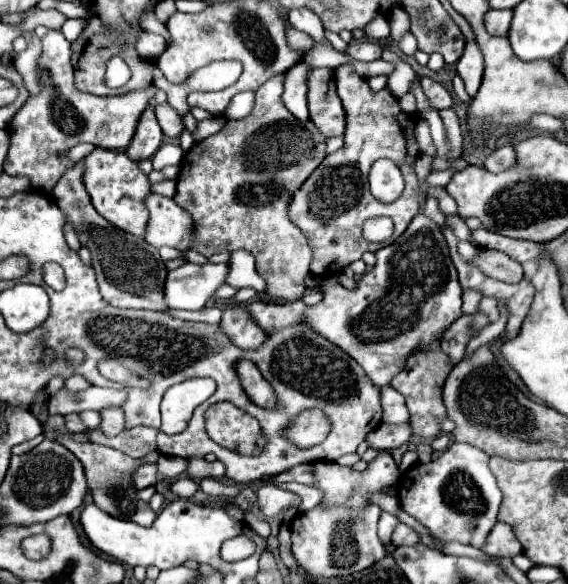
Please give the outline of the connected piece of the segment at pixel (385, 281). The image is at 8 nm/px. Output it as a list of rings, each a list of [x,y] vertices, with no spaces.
[[[421,155],[415,163],[415,171],[419,179],[419,213],[399,239],[377,251],[377,265],[363,275],[355,291],[345,289],[338,276],[330,276],[321,285],[323,301],[313,307],[307,307],[301,299],[291,303],[255,301],[247,307],[265,333],[287,327],[293,321],[307,321],[317,333],[345,349],[380,389],[383,423],[393,425],[409,421],[409,411],[403,395],[390,385],[391,379],[405,367],[411,351],[415,353],[417,347],[425,347],[463,315],[461,285],[457,281],[457,269],[449,257],[447,241],[441,227],[425,215],[425,199],[429,191],[425,179],[431,173],[431,157]]]

